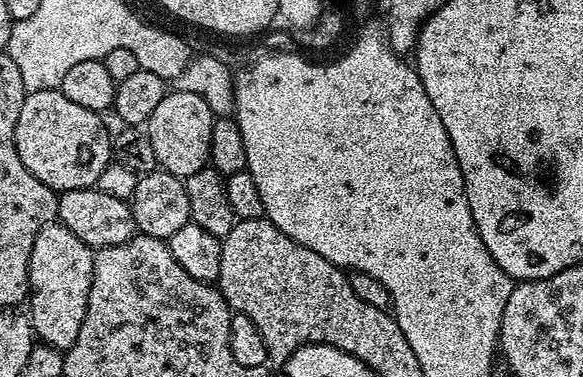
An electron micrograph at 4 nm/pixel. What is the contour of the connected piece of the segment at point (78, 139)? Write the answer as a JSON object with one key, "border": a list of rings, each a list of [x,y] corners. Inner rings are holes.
{"border":[[[55,88],[28,92],[22,102],[16,127],[16,149],[22,166],[56,193],[94,188],[98,174],[113,163],[113,137],[103,124],[101,113],[70,101]]]}

